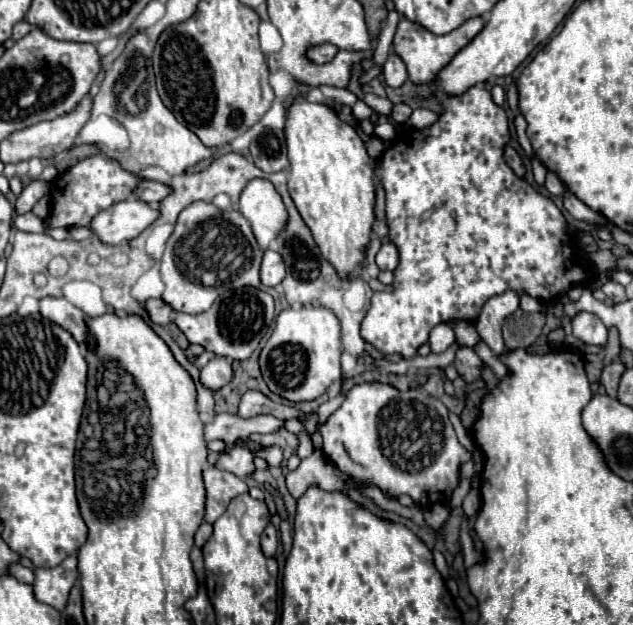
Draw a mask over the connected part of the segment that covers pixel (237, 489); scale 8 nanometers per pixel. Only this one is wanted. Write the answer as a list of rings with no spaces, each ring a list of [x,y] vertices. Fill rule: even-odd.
[[[209,466],[207,470],[203,470],[203,480],[205,480],[205,488],[207,488],[207,508],[205,508],[205,522],[213,524],[227,508],[227,504],[239,496],[245,494],[249,488],[245,484],[245,480],[237,478],[231,472],[219,470]]]

